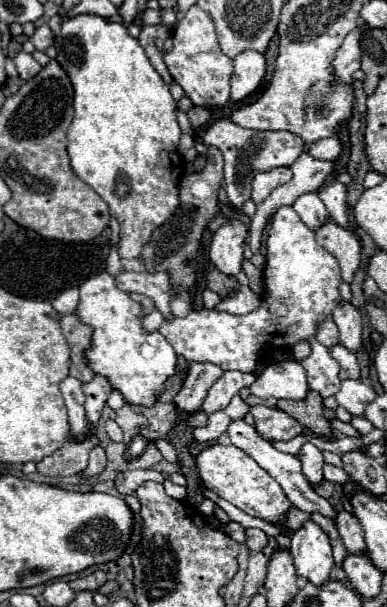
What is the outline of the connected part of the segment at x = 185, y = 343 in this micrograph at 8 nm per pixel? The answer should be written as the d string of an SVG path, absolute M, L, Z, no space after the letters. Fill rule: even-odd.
M279 207L267 229L267 265L263 269L265 299L259 309L247 315L231 315L215 309L191 311L183 319L165 321L159 331L173 345L177 355L189 363L213 363L223 371L237 369L255 373L259 355L269 347L289 347L299 341L311 345L311 355L301 361L307 371L309 389L317 391L323 399L335 395L341 387L339 363L331 357L329 349L321 345L315 335L323 321L331 319L333 309L341 303L339 283L341 269L337 259L327 253L317 241L315 231L305 227L293 207Z

